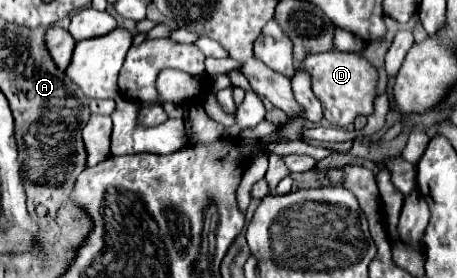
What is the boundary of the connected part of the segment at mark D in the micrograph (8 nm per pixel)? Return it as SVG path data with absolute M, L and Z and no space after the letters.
M331 50L325 54L313 54L313 58L307 58L301 66L309 66L309 72L313 74L313 92L321 100L329 124L347 128L357 116L373 114L373 102L377 98L377 68L361 54Z

